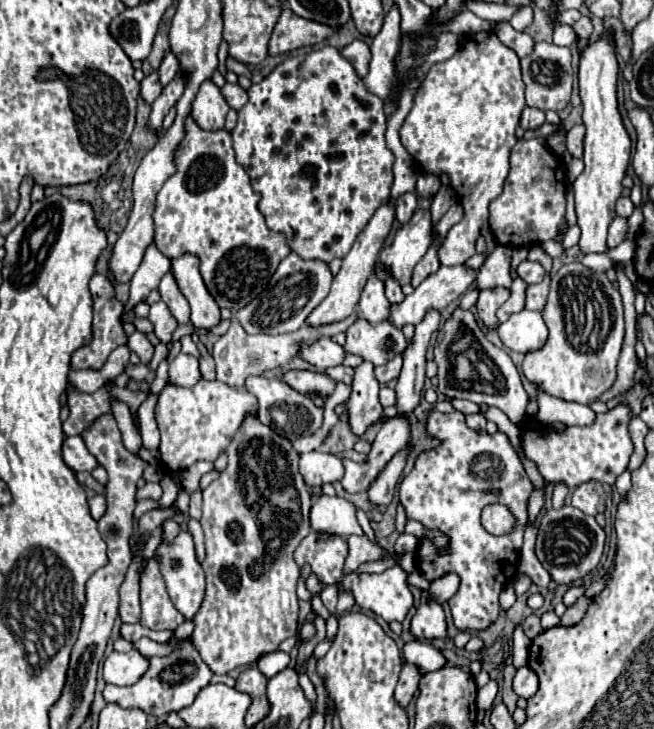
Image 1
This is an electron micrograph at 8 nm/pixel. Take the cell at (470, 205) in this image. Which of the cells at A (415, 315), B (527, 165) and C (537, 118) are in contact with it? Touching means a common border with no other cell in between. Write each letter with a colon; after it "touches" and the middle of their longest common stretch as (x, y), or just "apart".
A: touches (452, 265)
B: touches (502, 185)
C: touches (521, 115)

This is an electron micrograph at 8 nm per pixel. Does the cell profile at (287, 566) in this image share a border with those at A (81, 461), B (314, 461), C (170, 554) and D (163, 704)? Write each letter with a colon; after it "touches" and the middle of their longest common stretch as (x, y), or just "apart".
A: apart
B: touches (301, 474)
C: touches (204, 592)
D: touches (201, 656)

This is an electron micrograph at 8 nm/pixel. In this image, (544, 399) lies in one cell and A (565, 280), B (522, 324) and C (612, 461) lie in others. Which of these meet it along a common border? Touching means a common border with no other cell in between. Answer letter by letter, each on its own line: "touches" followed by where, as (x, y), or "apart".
A: touches (560, 397)
B: apart
C: touches (582, 425)

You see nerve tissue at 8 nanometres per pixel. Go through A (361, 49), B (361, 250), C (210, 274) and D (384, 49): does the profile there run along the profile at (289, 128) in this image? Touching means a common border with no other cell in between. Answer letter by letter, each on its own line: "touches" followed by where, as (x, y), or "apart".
A: touches (352, 65)
B: touches (363, 227)
C: touches (257, 193)
D: touches (372, 91)

